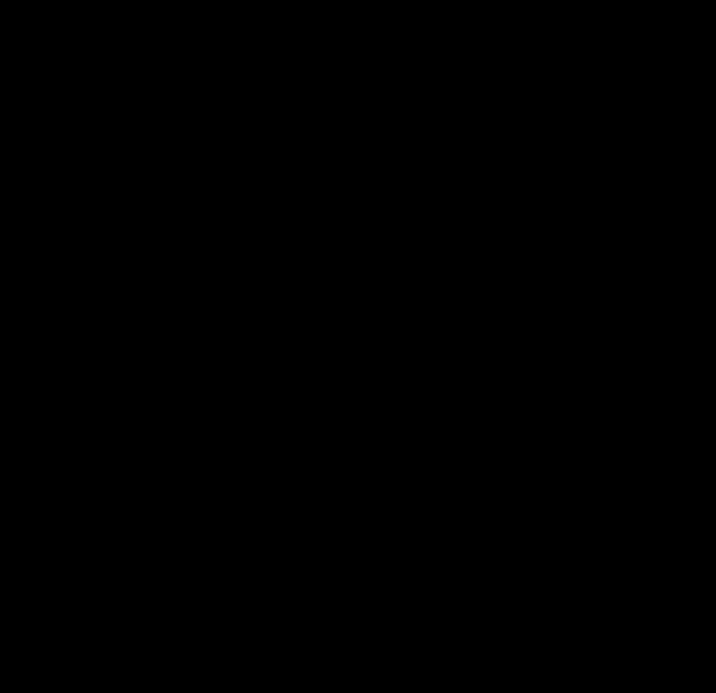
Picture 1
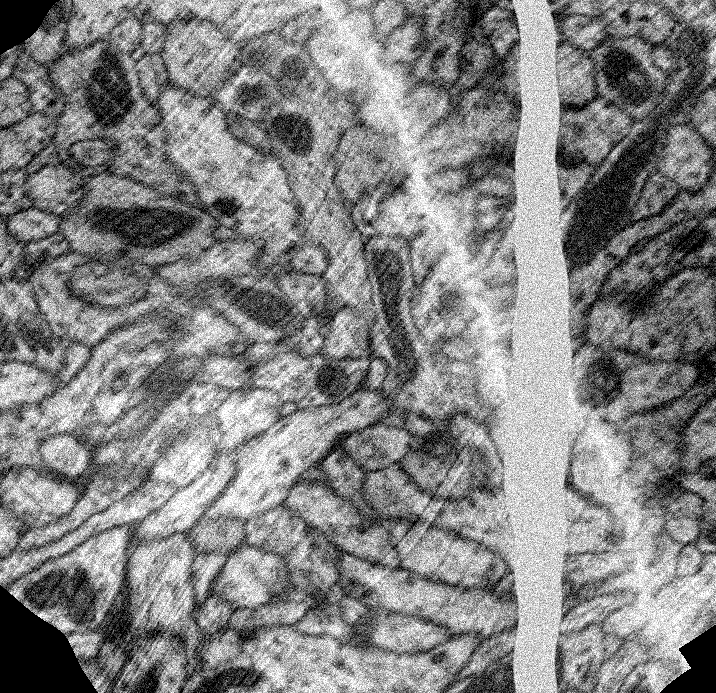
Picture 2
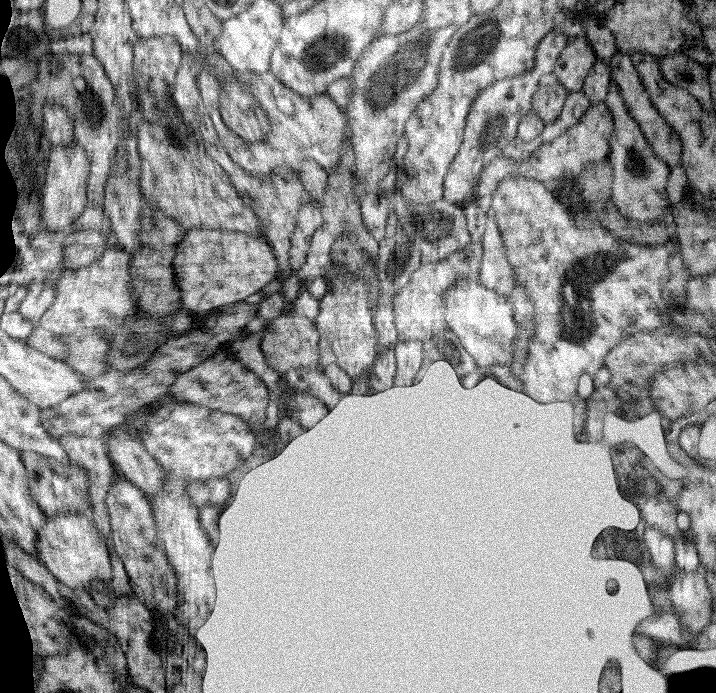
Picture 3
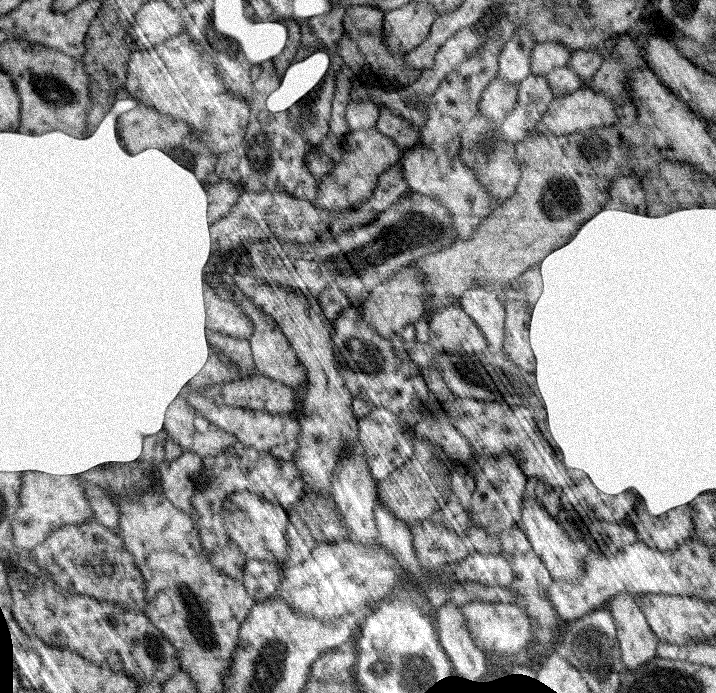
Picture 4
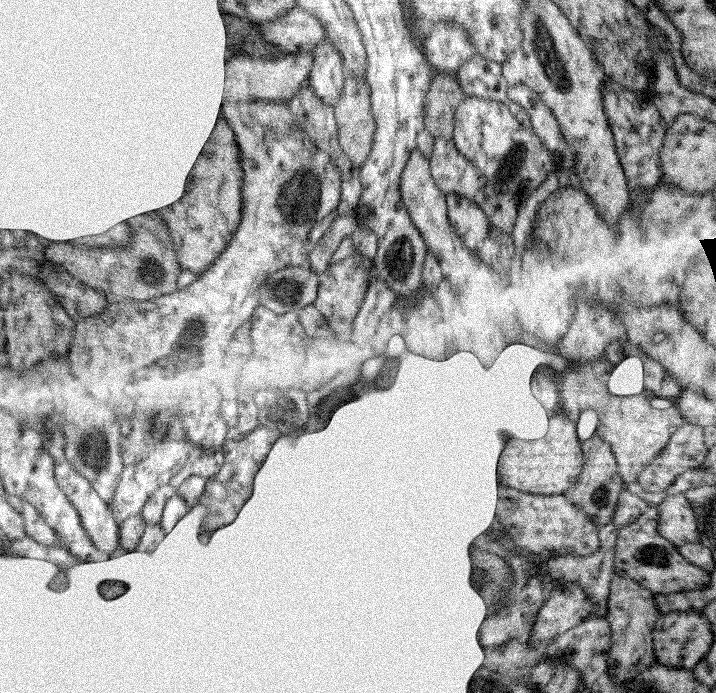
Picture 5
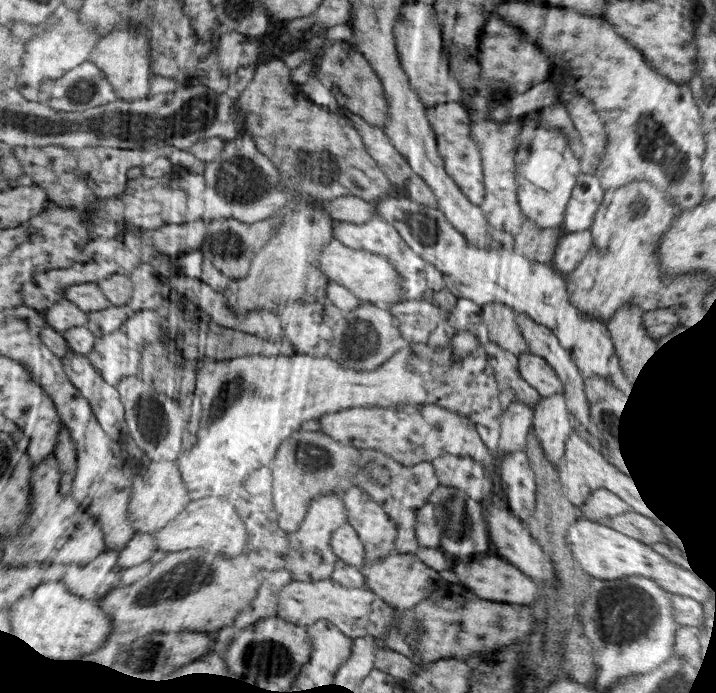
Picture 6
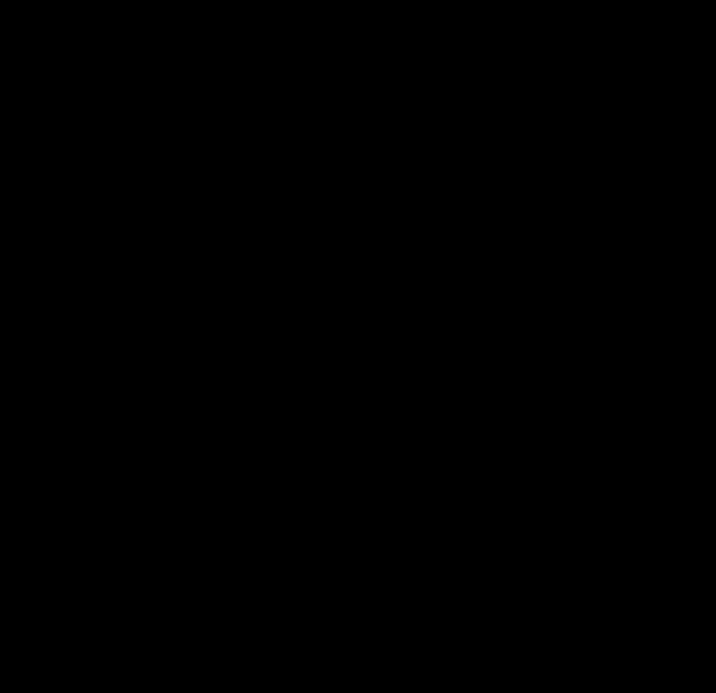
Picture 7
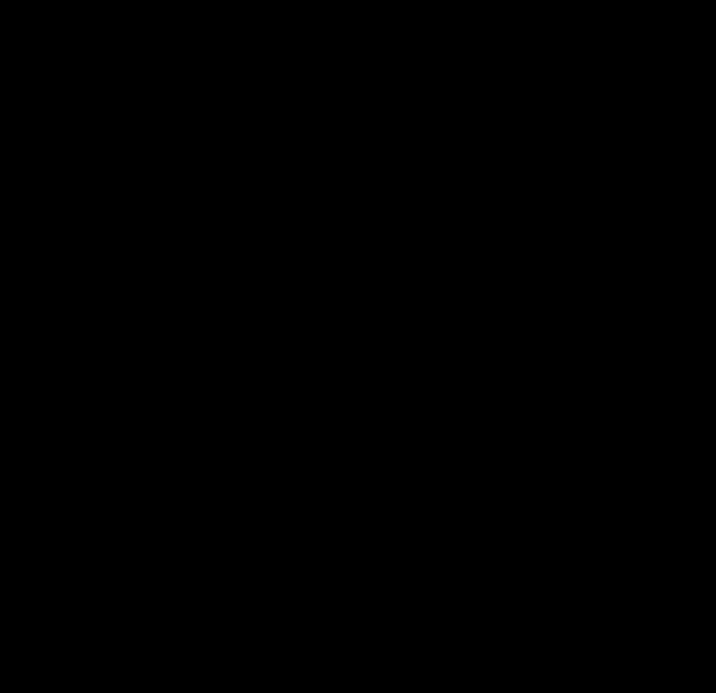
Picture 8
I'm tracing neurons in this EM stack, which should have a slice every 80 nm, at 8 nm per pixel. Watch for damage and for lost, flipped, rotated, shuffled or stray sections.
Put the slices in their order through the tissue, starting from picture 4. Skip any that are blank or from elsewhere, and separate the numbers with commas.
4, 2, 6, 5, 3

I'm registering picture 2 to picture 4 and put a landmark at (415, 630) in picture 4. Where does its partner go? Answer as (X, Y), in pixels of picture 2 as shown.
(88, 558)

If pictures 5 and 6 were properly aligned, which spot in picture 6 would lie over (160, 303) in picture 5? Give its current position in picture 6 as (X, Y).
(283, 434)

